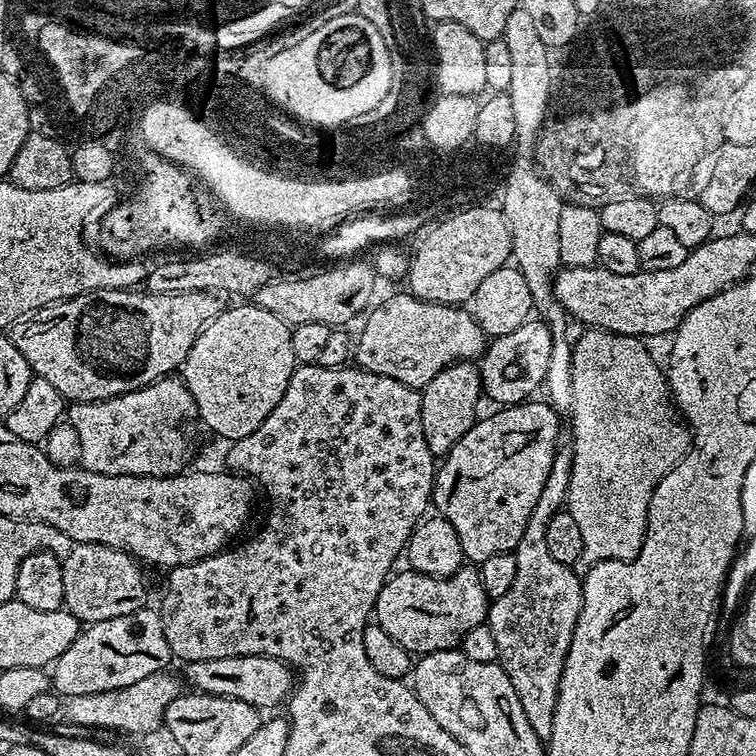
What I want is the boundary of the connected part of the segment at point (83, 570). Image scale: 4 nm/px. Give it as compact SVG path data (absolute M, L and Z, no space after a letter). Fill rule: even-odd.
M73 543L70 554L62 560L64 608L84 626L122 618L122 614L134 614L145 607L147 601L144 599L148 596L148 584L144 581L143 570L136 557L119 552L117 548Z

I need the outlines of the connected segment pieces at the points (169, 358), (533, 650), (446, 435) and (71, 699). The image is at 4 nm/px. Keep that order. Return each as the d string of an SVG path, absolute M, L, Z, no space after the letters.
M96 288L93 292L83 292L69 300L59 300L50 306L42 306L34 310L23 320L17 320L10 329L10 335L14 346L26 358L26 362L31 366L33 373L46 382L51 382L54 390L58 390L64 395L65 401L77 404L89 404L95 400L109 400L115 396L121 396L127 392L133 392L139 388L144 388L147 384L152 384L156 380L162 380L173 375L172 372L181 367L187 360L194 342L198 338L200 331L205 328L213 318L222 310L222 304L215 300L212 292L171 292L170 294L158 294L147 290L133 290L130 288Z
M541 498L534 506L534 514L530 514L522 542L518 542L514 553L514 586L510 586L502 598L489 603L486 621L490 630L494 630L500 669L510 678L510 686L514 686L514 694L518 694L518 702L522 702L526 719L534 726L534 734L541 738L552 733L562 670L584 601L584 586L578 572L576 576L577 569L559 564L546 547L546 526L552 515L562 508L561 501L559 504L548 499Z
M472 362L449 364L424 385L420 392L420 421L426 446L430 446L433 457L447 456L448 451L472 429L478 419L476 403L479 400L482 400L480 370Z
M171 671L155 672L134 686L126 686L109 692L92 692L65 696L62 700L62 716L80 728L117 728L120 732L143 734L154 731L165 723L170 702L182 694L182 680L179 675L171 676Z

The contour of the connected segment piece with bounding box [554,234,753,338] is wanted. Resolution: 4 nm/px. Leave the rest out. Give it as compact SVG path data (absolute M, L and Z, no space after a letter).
M713 235L697 248L691 249L686 262L682 262L682 266L674 266L674 270L658 270L657 272L638 270L632 276L615 276L603 266L568 266L557 271L554 279L554 296L555 299L560 299L561 306L570 315L577 316L582 323L592 324L588 326L595 326L609 334L633 338L660 336L663 332L672 334L682 323L686 313L694 310L694 306L740 283L753 271L752 252L744 245L743 238L745 237L740 236Z

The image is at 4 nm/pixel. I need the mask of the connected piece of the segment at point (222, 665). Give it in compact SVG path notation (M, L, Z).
M227 656L226 658L214 658L213 660L194 660L187 665L182 672L183 679L193 684L197 693L205 696L228 696L232 700L241 700L247 704L253 704L257 710L272 708L275 704L280 705L290 692L290 680L288 684L289 665L274 656Z

